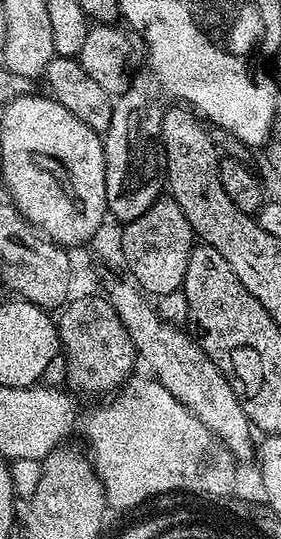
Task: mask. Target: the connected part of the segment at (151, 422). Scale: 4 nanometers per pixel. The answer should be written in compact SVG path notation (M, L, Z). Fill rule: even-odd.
M144 376L130 377L108 400L94 404L97 406L81 421L81 433L89 444L87 453L105 488L106 502L112 508L133 509L160 493L227 496L237 481L234 458L167 387Z

